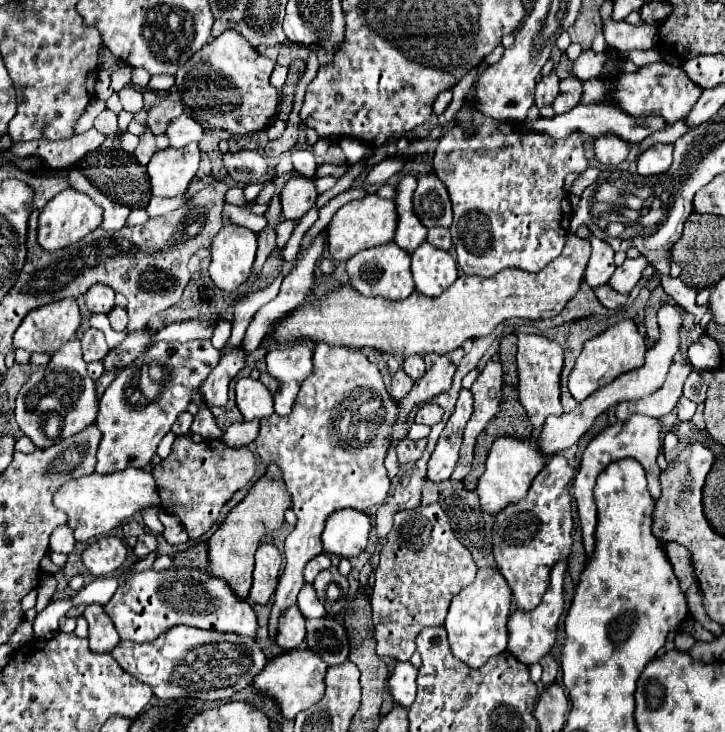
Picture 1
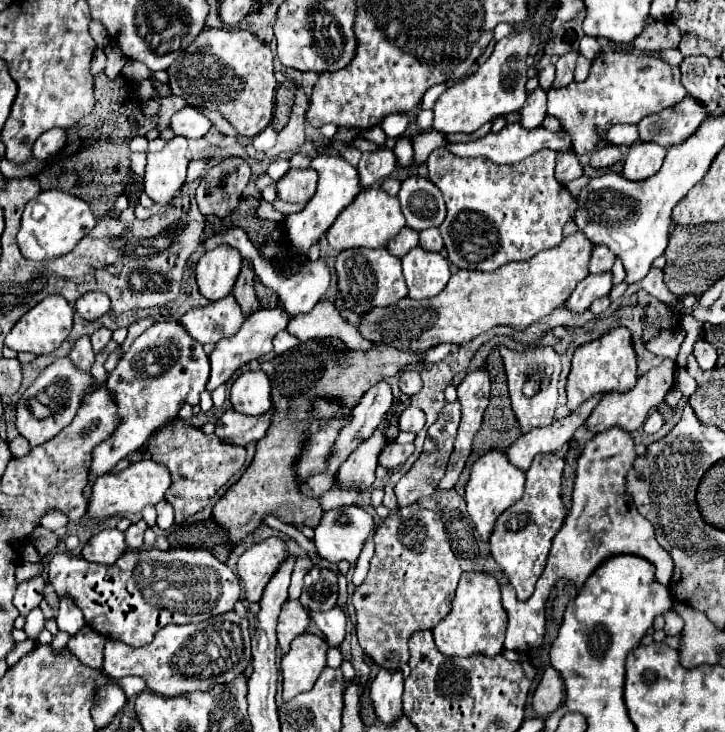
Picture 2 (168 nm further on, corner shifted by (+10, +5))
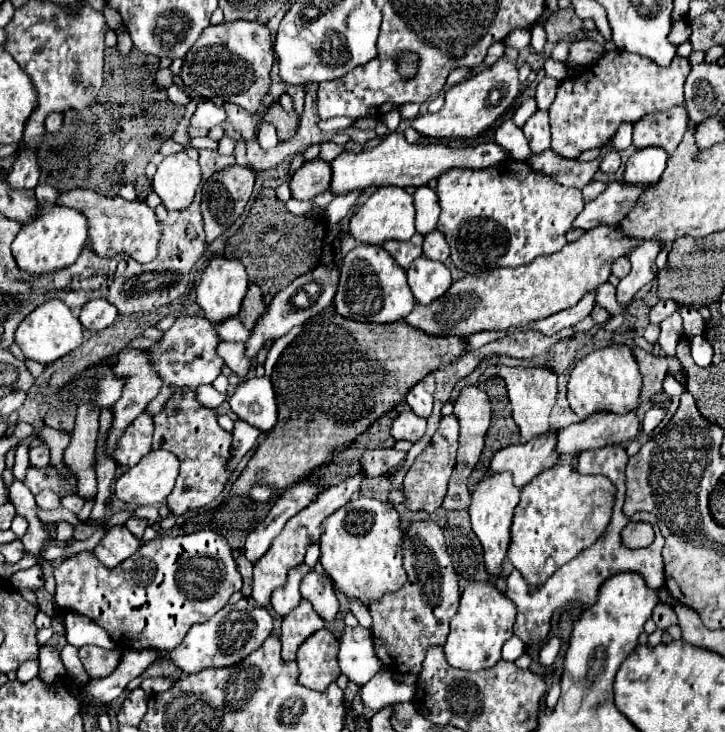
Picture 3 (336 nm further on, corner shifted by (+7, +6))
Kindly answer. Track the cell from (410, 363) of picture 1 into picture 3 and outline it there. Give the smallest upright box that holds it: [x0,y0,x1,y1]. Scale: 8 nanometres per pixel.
[405,382,433,418]

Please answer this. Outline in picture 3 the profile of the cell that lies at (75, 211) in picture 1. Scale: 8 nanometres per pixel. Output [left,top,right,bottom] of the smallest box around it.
[13,186,87,274]

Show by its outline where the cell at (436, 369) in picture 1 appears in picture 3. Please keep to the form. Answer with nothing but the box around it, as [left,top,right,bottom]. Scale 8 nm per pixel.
[251,472,365,606]

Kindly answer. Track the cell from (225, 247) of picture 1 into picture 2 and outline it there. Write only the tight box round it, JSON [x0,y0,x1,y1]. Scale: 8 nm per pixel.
[196,245,242,301]

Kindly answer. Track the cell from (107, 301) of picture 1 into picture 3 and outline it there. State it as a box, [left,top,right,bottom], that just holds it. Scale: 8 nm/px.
[81,300,117,332]

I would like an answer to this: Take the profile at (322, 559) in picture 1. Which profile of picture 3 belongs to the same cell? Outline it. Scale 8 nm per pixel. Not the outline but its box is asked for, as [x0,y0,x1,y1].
[271,564,309,616]

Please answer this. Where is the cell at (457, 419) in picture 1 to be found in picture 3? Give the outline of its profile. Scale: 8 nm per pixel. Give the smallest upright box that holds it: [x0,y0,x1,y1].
[403,416,459,512]

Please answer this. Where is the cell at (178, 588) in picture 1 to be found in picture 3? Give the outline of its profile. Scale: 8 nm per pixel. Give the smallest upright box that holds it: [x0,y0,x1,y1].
[53,530,241,650]

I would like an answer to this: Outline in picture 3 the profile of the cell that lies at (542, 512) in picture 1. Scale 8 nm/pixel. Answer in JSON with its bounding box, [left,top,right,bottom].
[507,464,615,588]

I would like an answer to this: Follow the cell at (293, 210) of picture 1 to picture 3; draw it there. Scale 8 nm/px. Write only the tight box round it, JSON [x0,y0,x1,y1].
[289,158,331,200]

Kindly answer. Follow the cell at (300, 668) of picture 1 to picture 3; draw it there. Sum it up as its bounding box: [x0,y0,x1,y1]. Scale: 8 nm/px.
[297,630,341,692]

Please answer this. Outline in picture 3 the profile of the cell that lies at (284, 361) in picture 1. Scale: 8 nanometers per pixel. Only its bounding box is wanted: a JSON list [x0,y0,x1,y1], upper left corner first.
[231,420,261,462]

